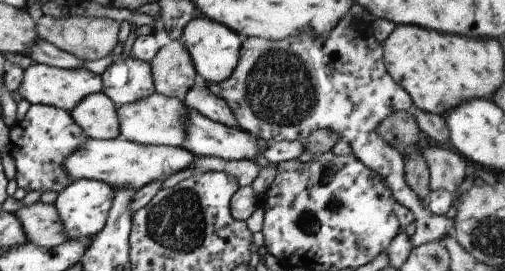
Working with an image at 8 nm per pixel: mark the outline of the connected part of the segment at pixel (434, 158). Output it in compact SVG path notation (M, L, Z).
M425 148L421 156L428 168L429 190L445 190L455 195L467 174L465 160L452 148Z

